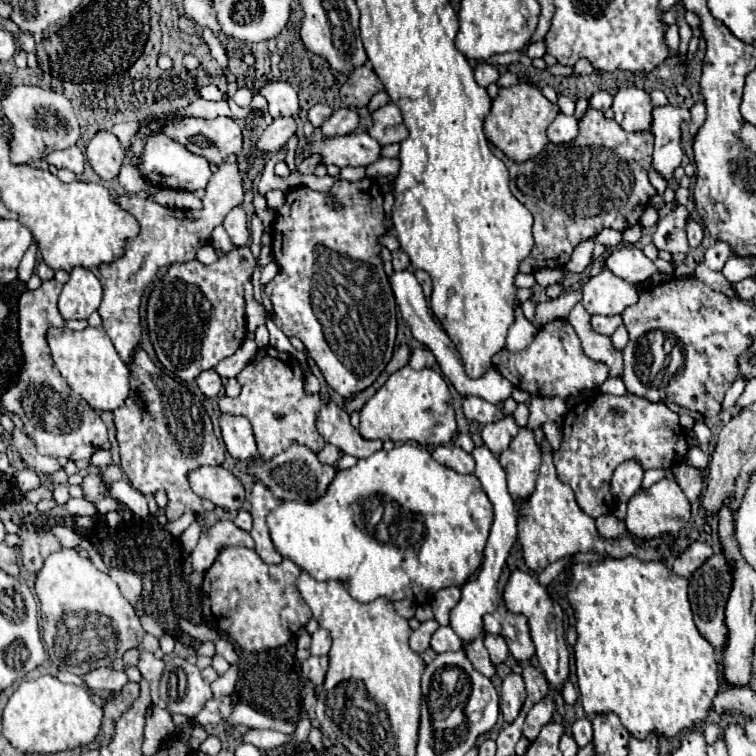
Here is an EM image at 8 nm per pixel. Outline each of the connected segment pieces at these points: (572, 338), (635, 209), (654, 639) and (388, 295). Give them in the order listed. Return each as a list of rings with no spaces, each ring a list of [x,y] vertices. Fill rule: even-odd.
[[[554,320],[546,324],[534,338],[534,342],[510,354],[506,348],[494,356],[494,366],[508,378],[516,388],[526,390],[532,396],[558,396],[568,398],[570,394],[578,394],[584,388],[598,388],[602,380],[608,378],[608,368],[600,362],[590,360],[580,350],[580,342],[574,334],[574,328],[566,320]]]
[[[588,108],[580,120],[580,134],[570,144],[548,144],[538,156],[526,162],[514,162],[502,154],[494,144],[490,150],[508,166],[512,192],[534,216],[536,256],[528,256],[520,264],[520,272],[532,274],[540,268],[564,266],[572,250],[604,228],[626,230],[634,226],[648,206],[648,198],[656,194],[648,180],[652,164],[654,136],[650,132],[624,132],[614,120],[606,120],[600,110]],[[526,176],[534,188],[532,194],[522,194],[516,178]],[[544,182],[544,188],[542,188]]]
[[[628,556],[624,560],[614,560],[614,558],[606,558],[602,566],[596,566],[590,570],[592,576],[588,574],[576,574],[578,564],[574,564],[572,568],[572,580],[570,580],[570,588],[568,588],[568,602],[574,606],[576,612],[576,632],[578,632],[578,642],[574,646],[574,656],[576,656],[576,674],[578,674],[578,688],[580,688],[580,696],[582,696],[582,706],[586,710],[588,716],[592,714],[608,714],[614,712],[622,726],[638,740],[644,740],[648,734],[658,734],[658,736],[666,736],[666,738],[674,738],[684,730],[692,730],[696,728],[700,722],[706,720],[714,696],[718,694],[720,682],[718,682],[718,662],[716,662],[716,650],[712,648],[712,644],[698,632],[694,620],[692,620],[692,610],[690,610],[690,602],[688,602],[688,580],[682,576],[676,576],[672,570],[668,570],[662,562],[640,562],[634,556]]]
[[[336,180],[332,194],[340,200],[342,210],[334,210],[328,204],[328,194],[310,190],[308,186],[298,186],[286,194],[286,202],[276,212],[272,224],[272,254],[278,264],[278,274],[264,286],[264,292],[272,302],[274,324],[288,338],[296,336],[304,342],[308,356],[318,364],[326,382],[348,400],[368,388],[392,358],[396,340],[396,302],[380,258],[382,244],[378,242],[392,224],[382,206],[384,196],[378,180]]]

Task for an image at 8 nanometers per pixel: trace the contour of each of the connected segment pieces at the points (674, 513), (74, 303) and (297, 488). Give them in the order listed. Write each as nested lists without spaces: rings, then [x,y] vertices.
[[[662,478],[648,490],[636,492],[636,496],[628,502],[628,514],[624,524],[634,536],[648,540],[648,538],[658,538],[664,534],[678,536],[680,530],[688,524],[688,520],[690,520],[690,502],[686,500],[682,488],[676,484],[676,480]]]
[[[74,268],[58,298],[58,308],[64,320],[86,320],[98,310],[102,300],[102,284],[88,268]]]
[[[292,444],[286,452],[278,454],[270,462],[264,462],[264,460],[252,462],[250,474],[254,476],[256,482],[266,484],[280,500],[314,500],[324,494],[324,490],[328,488],[328,484],[336,474],[336,468],[320,464],[314,452],[310,452],[300,444]]]

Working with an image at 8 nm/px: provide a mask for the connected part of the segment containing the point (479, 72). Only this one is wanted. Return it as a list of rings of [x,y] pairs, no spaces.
[[[488,62],[478,64],[478,66],[474,68],[474,74],[476,74],[476,82],[478,82],[480,86],[484,86],[484,88],[486,88],[488,84],[492,84],[492,82],[498,82],[498,78],[500,78],[498,68],[492,66],[492,64],[488,64]]]

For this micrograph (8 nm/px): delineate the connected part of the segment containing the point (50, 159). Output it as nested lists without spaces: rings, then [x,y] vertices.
[[[72,146],[68,150],[60,150],[60,152],[52,152],[52,154],[44,156],[44,160],[48,164],[54,164],[56,168],[68,168],[76,176],[80,176],[84,172],[84,154],[78,146]]]

